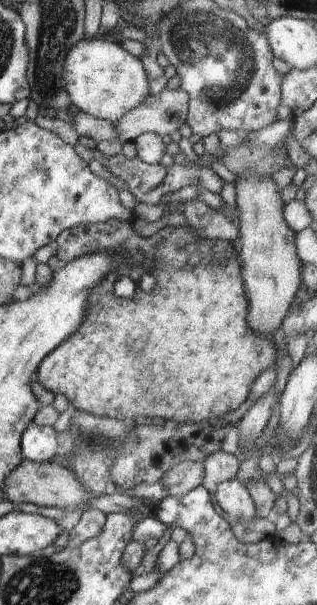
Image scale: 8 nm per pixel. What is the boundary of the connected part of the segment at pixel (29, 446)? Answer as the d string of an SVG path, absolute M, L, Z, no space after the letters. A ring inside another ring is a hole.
M30 424L21 435L20 441L23 459L38 463L48 463L56 459L59 449L58 437L52 426Z

